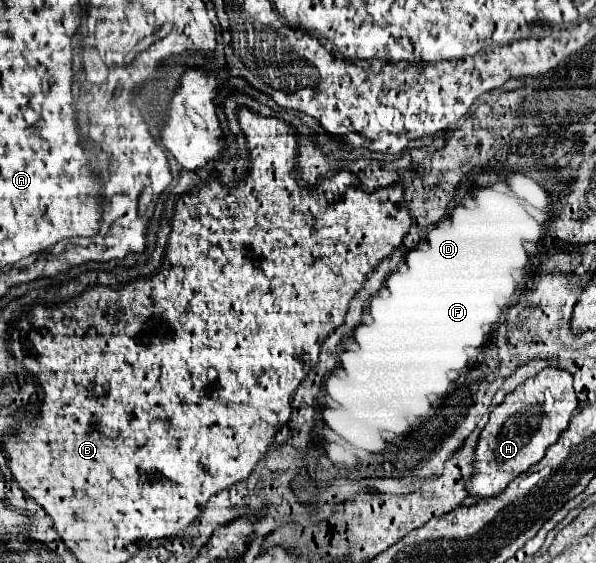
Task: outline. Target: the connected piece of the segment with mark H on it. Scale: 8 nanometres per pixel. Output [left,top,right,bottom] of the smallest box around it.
[468,368,578,498]

